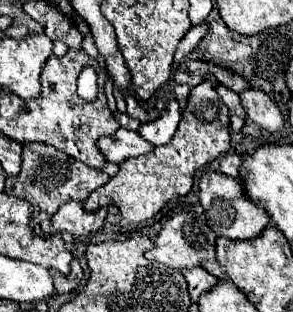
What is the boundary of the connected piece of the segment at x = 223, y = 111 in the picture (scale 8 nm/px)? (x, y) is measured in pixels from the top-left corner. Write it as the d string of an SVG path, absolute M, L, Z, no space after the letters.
M204 80L202 84L194 86L190 90L188 106L182 112L182 120L172 140L164 146L156 146L152 152L140 158L128 158L120 162L118 174L110 178L108 184L100 186L88 196L88 200L84 202L84 210L96 212L98 208L108 208L114 204L118 212L116 214L110 212L107 220L117 226L120 226L120 220L123 220L123 227L139 225L144 220L150 220L156 212L160 212L160 208L168 200L186 196L190 192L192 178L198 168L230 150L228 116L230 116L228 106L220 100L210 80Z

